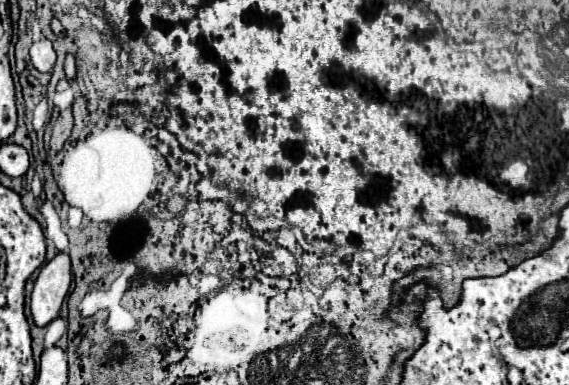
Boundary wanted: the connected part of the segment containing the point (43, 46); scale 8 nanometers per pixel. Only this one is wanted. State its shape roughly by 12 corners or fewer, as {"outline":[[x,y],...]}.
{"outline":[[50,40],[34,42],[30,58],[36,70],[52,72],[56,62]]}

